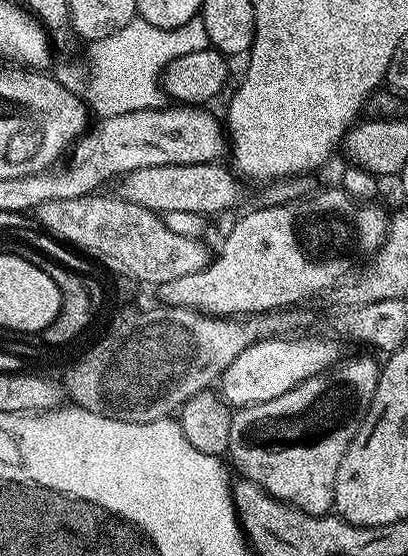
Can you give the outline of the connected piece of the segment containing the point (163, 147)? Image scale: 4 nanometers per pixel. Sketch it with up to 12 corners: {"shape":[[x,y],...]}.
{"shape":[[205,109],[121,111],[67,159],[72,189],[135,169],[220,160]]}

